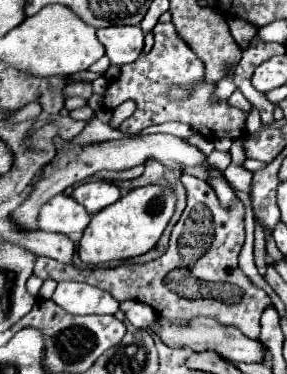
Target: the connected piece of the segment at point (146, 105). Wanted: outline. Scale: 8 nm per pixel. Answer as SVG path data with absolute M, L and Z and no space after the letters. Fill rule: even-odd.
M157 24L153 28L155 36L155 46L145 58L137 58L135 62L121 66L121 76L113 80L105 92L105 108L117 108L125 100L135 100L137 110L133 112L131 118L127 118L119 130L123 134L139 134L147 126L155 124L165 124L165 122L183 122L195 128L199 134L203 134L207 140L217 140L217 138L241 138L245 130L245 118L243 110L229 106L225 100L221 102L211 102L211 94L215 90L213 84L201 84L203 82L203 62L191 52L191 48L179 40L175 26L169 24ZM173 84L181 84L185 88L193 88L191 98L187 100L171 100L167 98L167 88Z

